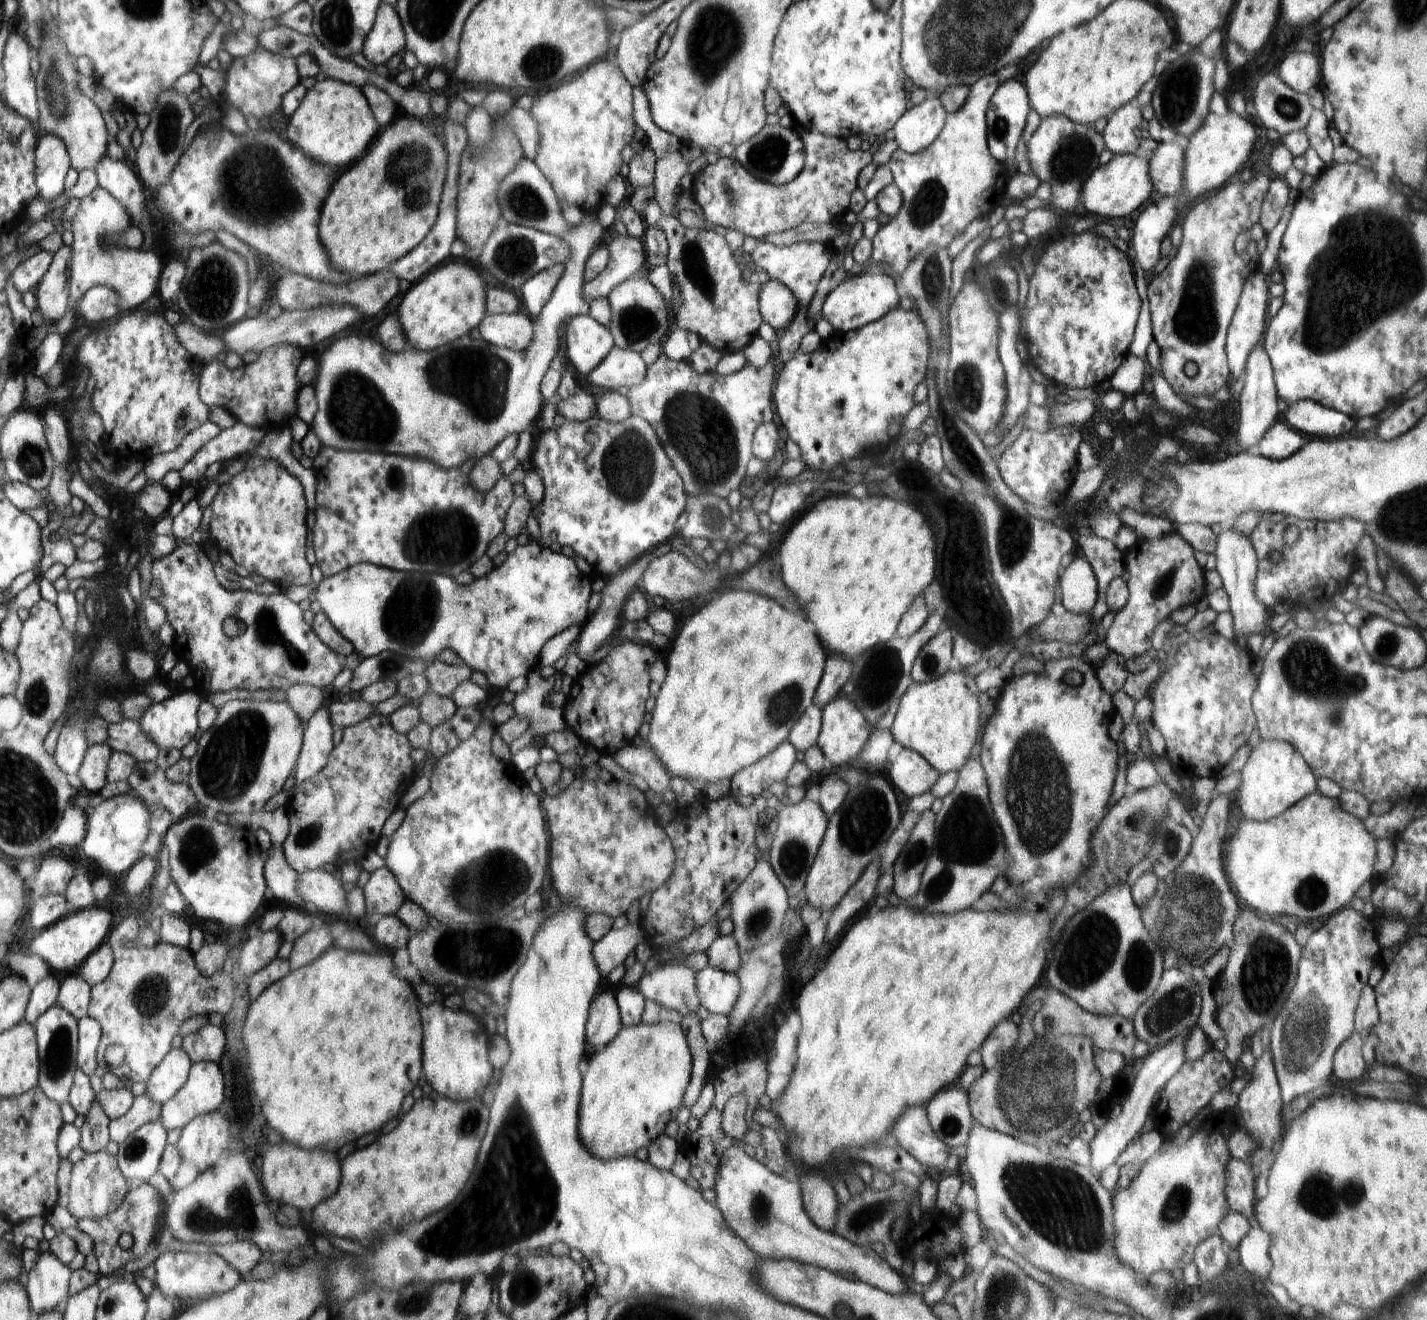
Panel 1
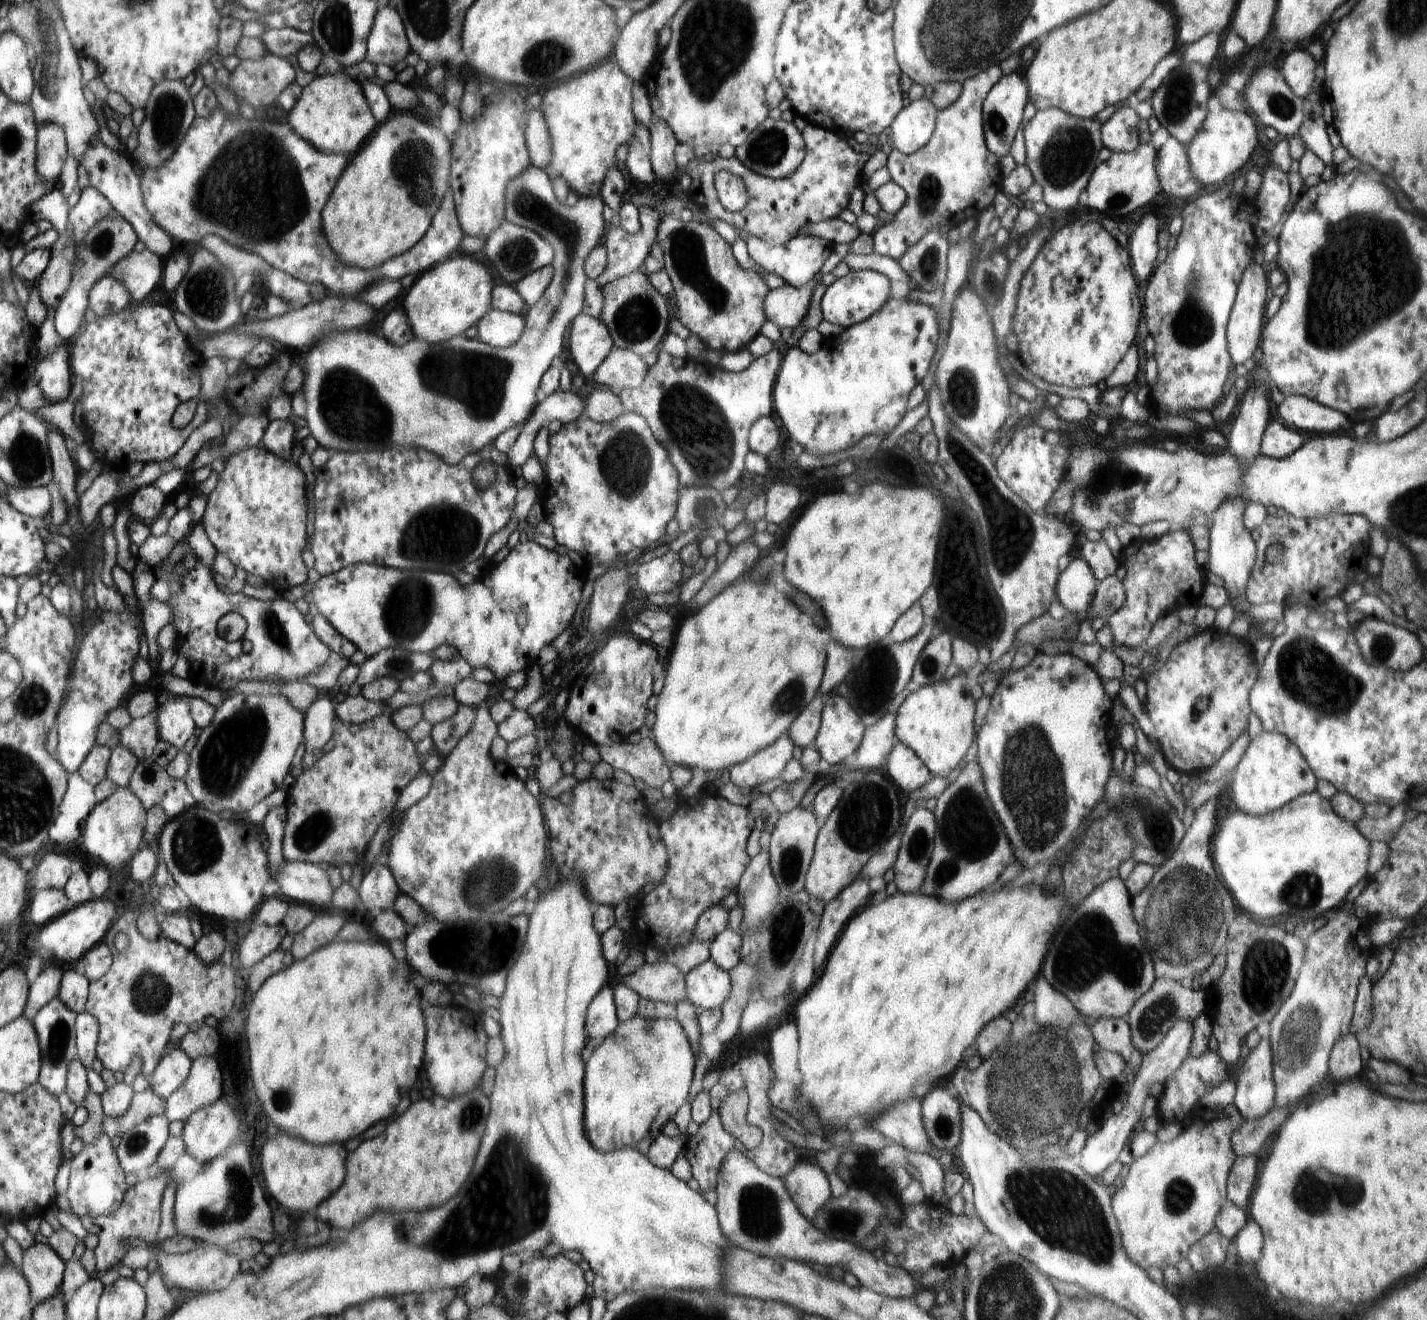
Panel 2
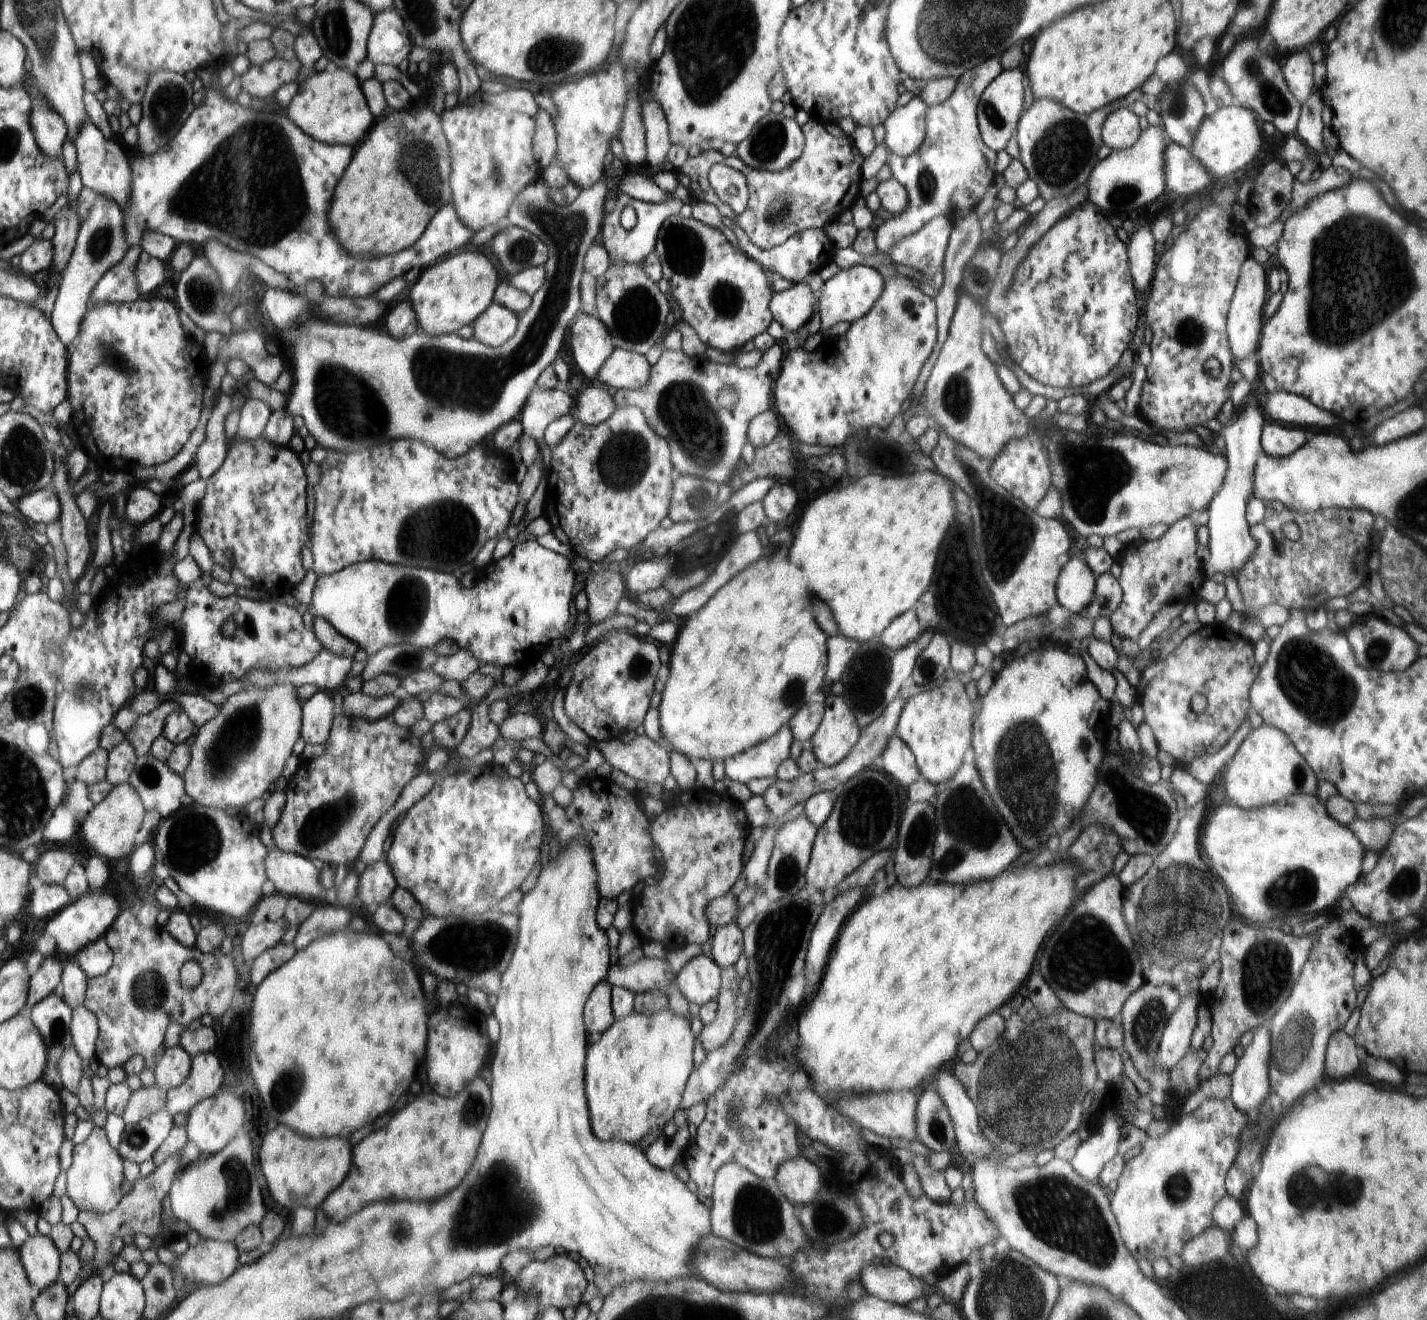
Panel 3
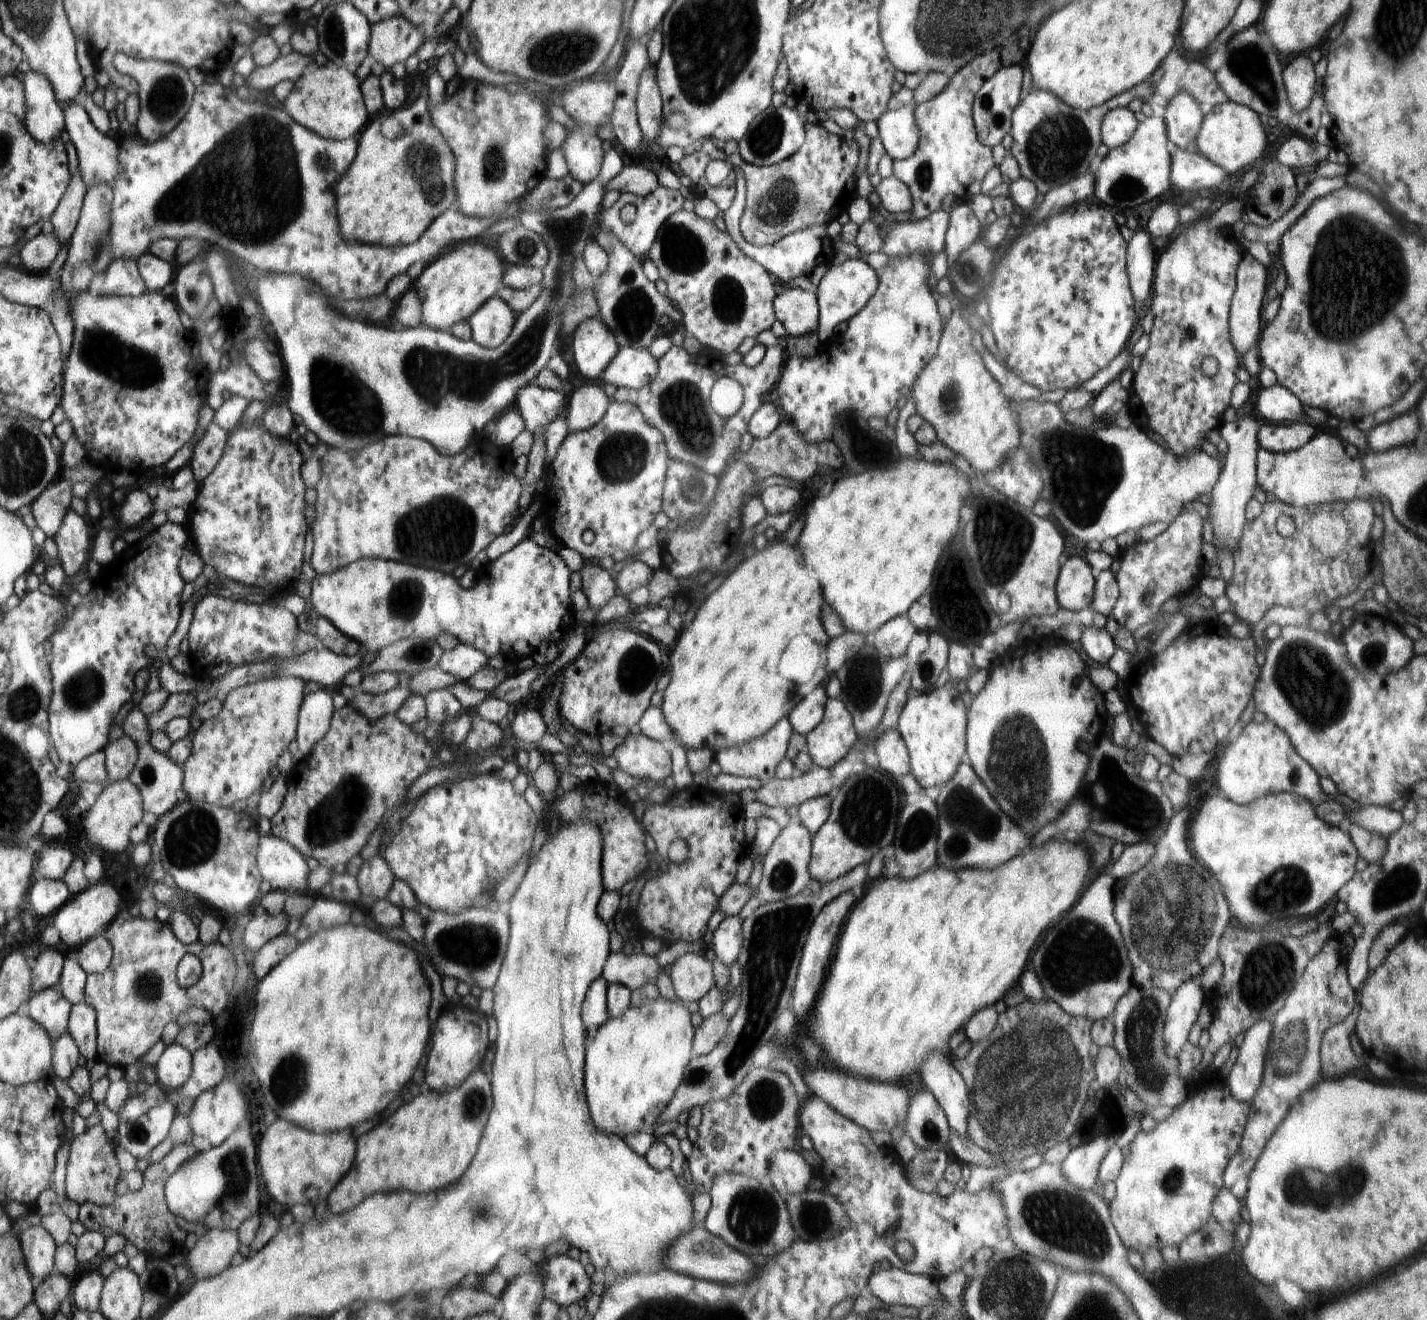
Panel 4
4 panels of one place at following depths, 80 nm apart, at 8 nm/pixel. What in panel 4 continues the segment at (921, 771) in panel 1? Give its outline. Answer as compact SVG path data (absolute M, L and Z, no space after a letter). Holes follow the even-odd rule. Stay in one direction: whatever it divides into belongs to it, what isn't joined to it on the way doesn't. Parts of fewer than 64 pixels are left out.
M886 730L878 736L874 742L874 751L878 756L879 768L888 772L901 782L902 776L908 774L911 768L911 760L908 760L907 746L902 742L902 736L897 730Z

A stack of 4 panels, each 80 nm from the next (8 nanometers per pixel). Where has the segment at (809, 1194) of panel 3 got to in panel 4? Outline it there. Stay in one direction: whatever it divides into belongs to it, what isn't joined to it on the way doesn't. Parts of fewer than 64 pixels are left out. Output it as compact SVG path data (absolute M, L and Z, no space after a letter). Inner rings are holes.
M778 1150L770 1156L767 1181L780 1192L798 1194L804 1192L812 1180L810 1166L796 1150Z

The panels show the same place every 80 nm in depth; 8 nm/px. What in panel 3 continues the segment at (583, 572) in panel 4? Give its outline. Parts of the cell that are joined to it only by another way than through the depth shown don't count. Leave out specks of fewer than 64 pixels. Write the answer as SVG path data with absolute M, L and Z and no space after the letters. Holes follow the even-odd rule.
M610 569L590 571L586 574L586 586L589 606L586 613L589 616L589 625L599 625L600 622L614 616L618 602L626 594L623 573Z

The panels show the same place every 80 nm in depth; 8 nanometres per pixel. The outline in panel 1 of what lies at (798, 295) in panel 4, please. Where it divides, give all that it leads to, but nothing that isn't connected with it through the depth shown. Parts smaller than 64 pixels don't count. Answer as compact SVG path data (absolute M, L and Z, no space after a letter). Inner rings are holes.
M777 281L761 284L760 289L760 312L764 322L776 331L790 327L801 308L795 292Z

